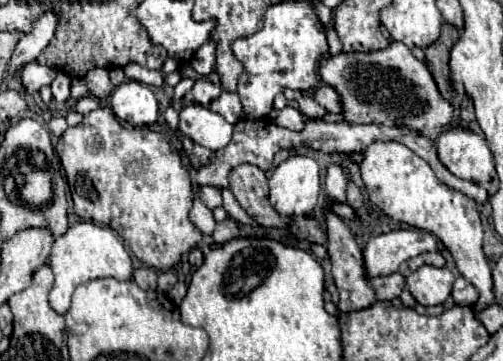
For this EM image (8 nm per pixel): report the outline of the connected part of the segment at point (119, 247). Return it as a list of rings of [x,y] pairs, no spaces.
[[[75,223],[67,229],[65,235],[57,237],[51,249],[49,267],[55,273],[55,283],[49,293],[49,303],[57,313],[65,313],[71,305],[71,295],[79,283],[99,279],[99,277],[115,277],[119,281],[127,281],[133,275],[131,257],[125,251],[123,243],[113,235],[107,227],[95,225],[95,223]]]

